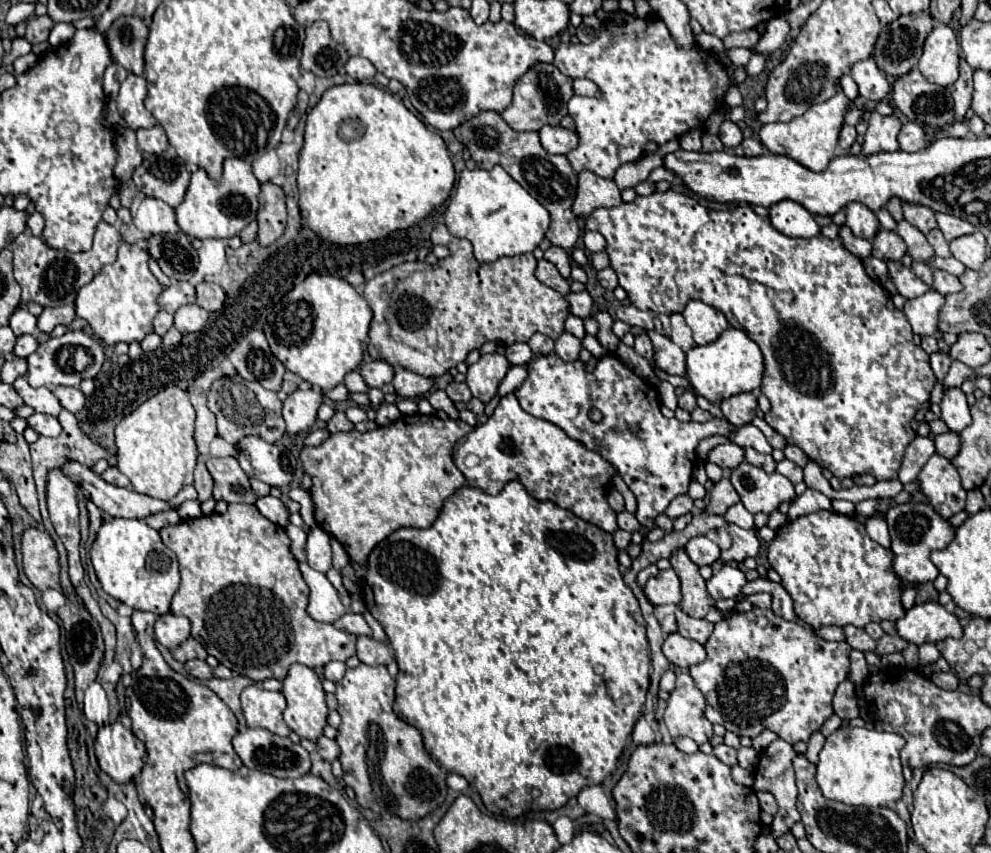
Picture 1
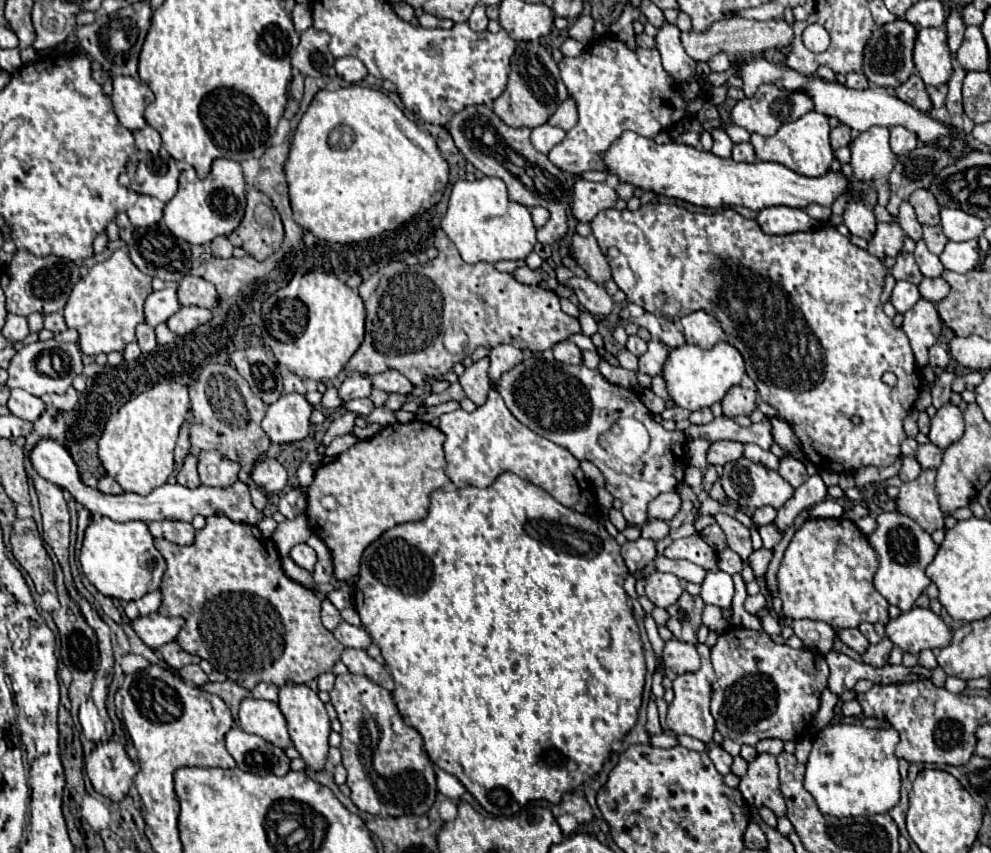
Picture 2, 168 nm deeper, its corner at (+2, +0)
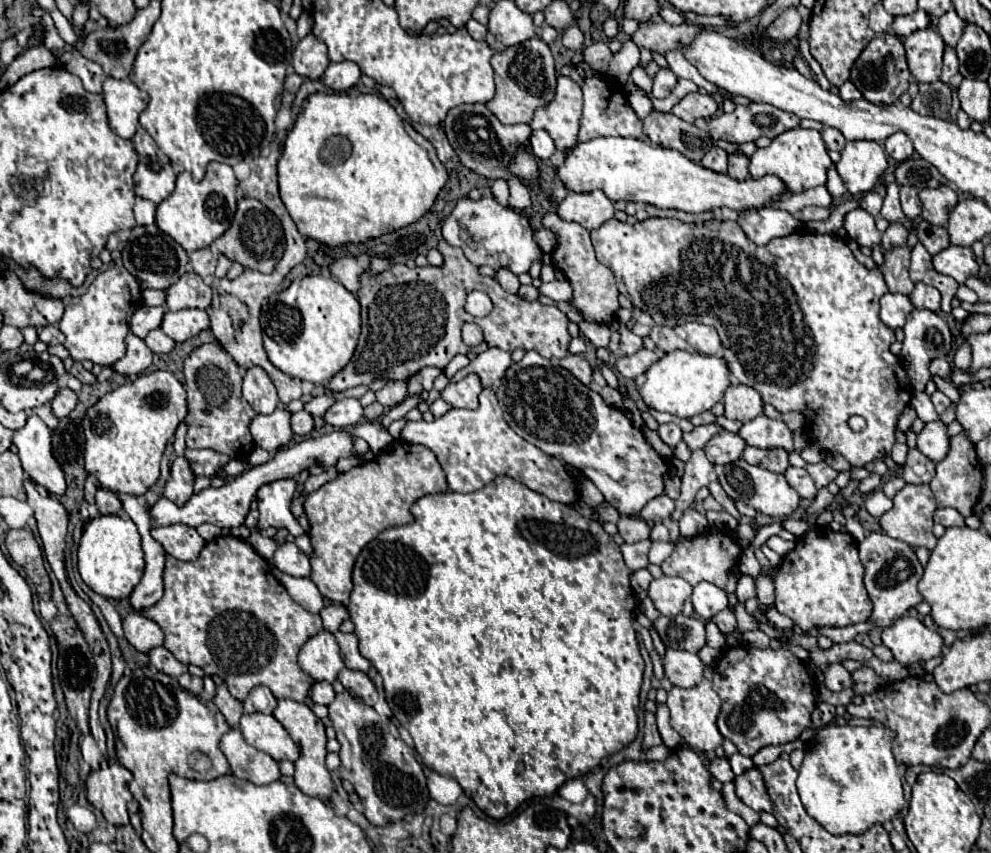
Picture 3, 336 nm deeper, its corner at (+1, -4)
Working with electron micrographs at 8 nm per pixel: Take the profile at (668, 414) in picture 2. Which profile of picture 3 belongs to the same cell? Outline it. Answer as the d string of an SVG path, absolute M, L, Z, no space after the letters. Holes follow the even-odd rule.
M663 423L663 425L659 425L657 433L661 435L661 439L663 439L669 447L677 447L677 443L681 441L681 435L683 435L683 431L679 429L677 423Z

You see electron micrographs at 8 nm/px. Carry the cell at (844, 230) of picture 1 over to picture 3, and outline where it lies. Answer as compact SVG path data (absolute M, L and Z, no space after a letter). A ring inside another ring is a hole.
M885 293L881 297L881 319L887 323L891 329L903 327L905 317L913 311L913 303L909 301L907 295L903 293Z

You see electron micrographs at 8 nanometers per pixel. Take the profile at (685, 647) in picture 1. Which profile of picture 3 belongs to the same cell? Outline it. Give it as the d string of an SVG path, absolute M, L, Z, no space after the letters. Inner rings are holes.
M667 649L663 665L667 679L677 687L695 687L699 685L699 679L703 679L703 661L697 653Z

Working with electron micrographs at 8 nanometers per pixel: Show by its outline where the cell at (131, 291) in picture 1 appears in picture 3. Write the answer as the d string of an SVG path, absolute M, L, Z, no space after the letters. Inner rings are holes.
M111 263L105 271L101 271L93 283L89 285L85 295L79 297L63 297L65 313L57 327L63 331L65 347L69 349L75 361L91 359L97 365L113 365L125 353L125 337L131 331L131 317L143 303L143 289L139 279L135 279L125 267L117 267Z

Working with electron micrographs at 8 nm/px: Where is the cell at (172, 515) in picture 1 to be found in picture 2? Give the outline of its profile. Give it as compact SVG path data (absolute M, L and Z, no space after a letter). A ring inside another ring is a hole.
M150 521L152 537L162 537L176 545L190 545L194 541L194 527L184 521Z

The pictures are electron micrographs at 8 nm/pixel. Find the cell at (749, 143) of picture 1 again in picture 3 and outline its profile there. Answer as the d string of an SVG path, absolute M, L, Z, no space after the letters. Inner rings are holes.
M743 153L729 155L729 169L727 173L735 179L747 179L749 177L749 157Z

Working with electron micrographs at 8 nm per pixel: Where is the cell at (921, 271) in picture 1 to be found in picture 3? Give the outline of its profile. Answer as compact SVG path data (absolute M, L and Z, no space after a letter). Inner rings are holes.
M895 247L885 253L883 277L891 293L909 295L915 283L909 277L909 263L911 263L911 249L909 247Z

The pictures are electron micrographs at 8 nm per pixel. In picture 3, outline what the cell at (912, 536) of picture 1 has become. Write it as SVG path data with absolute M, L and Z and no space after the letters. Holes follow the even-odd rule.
M873 531L859 543L861 563L865 565L865 589L873 601L873 617L881 629L893 625L907 609L923 601L917 591L917 583L923 577L923 565L919 563L913 547L901 539L893 539L883 531Z

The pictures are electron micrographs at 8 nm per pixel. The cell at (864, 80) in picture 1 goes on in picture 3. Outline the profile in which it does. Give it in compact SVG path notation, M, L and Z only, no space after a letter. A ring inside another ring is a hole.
M853 81L843 83L843 85L839 87L839 95L841 95L841 99L843 99L843 101L851 101L851 99L861 99L861 97L863 97L863 95L861 95L861 91L855 87L855 83L853 83Z

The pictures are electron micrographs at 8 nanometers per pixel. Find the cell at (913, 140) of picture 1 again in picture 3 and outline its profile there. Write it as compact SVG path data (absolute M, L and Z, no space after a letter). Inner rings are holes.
M903 131L893 133L891 137L887 137L885 149L887 149L887 153L889 153L895 161L905 161L905 159L909 159L909 157L913 155L913 151L915 151L911 139L909 139Z

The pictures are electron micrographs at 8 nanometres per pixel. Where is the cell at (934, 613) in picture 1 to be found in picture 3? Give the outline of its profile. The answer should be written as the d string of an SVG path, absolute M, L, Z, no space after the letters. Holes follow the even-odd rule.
M903 615L891 627L883 629L881 639L903 665L927 661L941 655L943 649L943 637L911 615Z

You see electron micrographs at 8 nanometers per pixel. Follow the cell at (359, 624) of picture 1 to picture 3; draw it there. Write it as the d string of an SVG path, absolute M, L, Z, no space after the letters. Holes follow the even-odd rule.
M335 633L339 649L341 649L341 659L345 661L347 667L359 669L359 671L369 671L369 661L359 653L359 641L353 633Z

